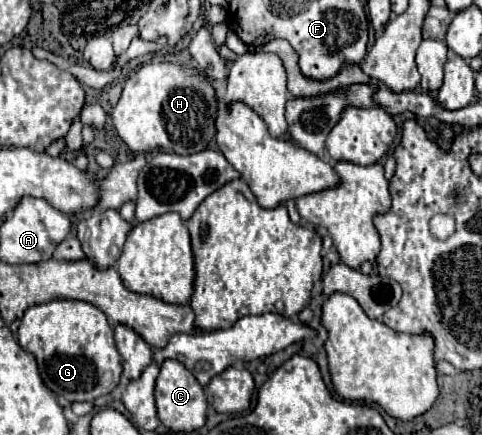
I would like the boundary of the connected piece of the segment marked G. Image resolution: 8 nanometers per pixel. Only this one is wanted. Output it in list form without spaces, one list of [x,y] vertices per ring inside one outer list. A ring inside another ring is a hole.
[[[51,300],[47,304],[35,304],[27,308],[25,316],[21,318],[21,326],[17,332],[17,340],[23,350],[31,352],[37,360],[39,374],[43,384],[57,396],[69,402],[89,402],[103,394],[109,394],[117,384],[123,370],[123,360],[117,352],[113,328],[109,326],[105,314],[83,300]]]

